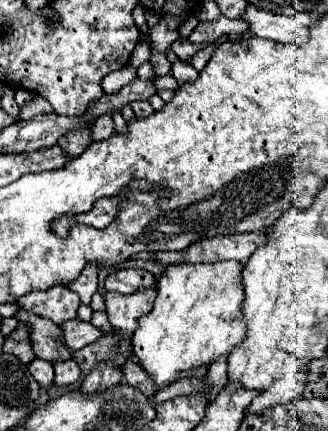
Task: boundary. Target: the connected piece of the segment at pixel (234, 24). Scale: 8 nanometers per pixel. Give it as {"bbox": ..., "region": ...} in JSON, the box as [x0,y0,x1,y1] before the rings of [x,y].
{"bbox":[190,17,248,43],"region":[[[220,17],[216,21],[210,23],[198,23],[196,29],[190,33],[190,41],[192,43],[212,43],[216,41],[220,35],[224,33],[236,33],[242,35],[244,31],[248,31],[248,23],[244,19],[228,19],[228,17]]]}

